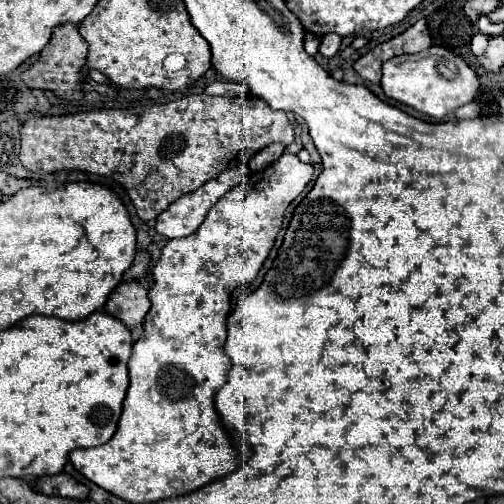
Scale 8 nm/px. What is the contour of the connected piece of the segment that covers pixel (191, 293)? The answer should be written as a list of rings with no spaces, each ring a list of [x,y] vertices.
[[[283,153],[275,163],[271,163],[269,167],[265,167],[263,171],[255,173],[255,181],[247,181],[247,183],[241,183],[237,185],[235,189],[227,191],[207,213],[205,221],[201,223],[201,227],[187,235],[187,237],[181,237],[181,239],[171,239],[167,241],[167,245],[163,247],[161,251],[161,259],[157,261],[157,265],[153,267],[153,287],[149,289],[149,299],[151,299],[151,309],[147,311],[145,315],[145,323],[143,323],[143,335],[135,341],[133,345],[133,353],[131,353],[131,359],[129,359],[129,389],[127,389],[127,397],[123,401],[123,413],[121,413],[121,419],[119,419],[119,427],[115,431],[115,435],[101,447],[89,447],[89,449],[75,449],[71,451],[69,459],[73,463],[73,467],[85,475],[89,481],[93,481],[95,485],[103,487],[105,491],[113,493],[115,497],[123,499],[125,503],[155,503],[155,501],[161,501],[161,499],[169,499],[169,497],[177,497],[177,495],[187,495],[187,493],[193,493],[197,491],[199,487],[231,473],[237,465],[239,465],[239,451],[235,447],[235,443],[231,441],[231,435],[227,435],[227,429],[221,425],[219,421],[219,415],[215,411],[215,393],[221,389],[221,385],[227,381],[227,371],[231,369],[231,359],[229,355],[225,353],[225,341],[227,341],[227,329],[225,329],[225,319],[227,319],[227,313],[229,313],[229,293],[241,285],[241,283],[249,283],[257,277],[263,261],[267,259],[273,243],[275,243],[275,237],[281,229],[281,221],[283,221],[283,215],[285,215],[285,209],[291,205],[291,201],[305,189],[305,185],[311,181],[311,175],[313,175],[313,167],[307,165],[307,163],[301,163],[297,159],[297,155],[289,155],[289,153]]]

